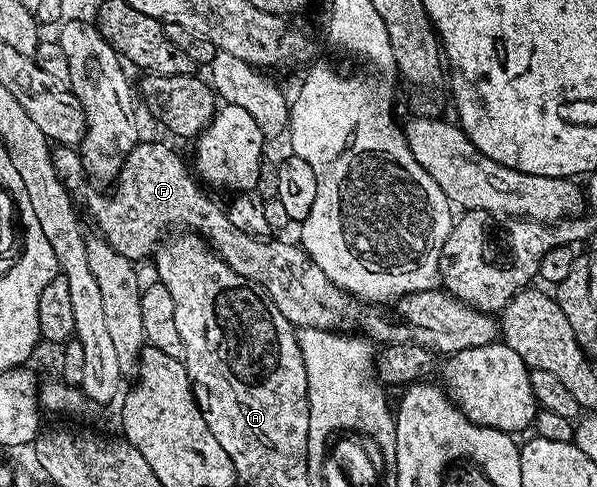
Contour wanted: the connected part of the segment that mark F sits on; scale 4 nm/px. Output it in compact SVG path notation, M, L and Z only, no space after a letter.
M138 140L136 147L127 154L125 161L121 164L121 171L115 178L117 186L110 193L93 193L89 197L89 213L93 216L94 223L97 224L96 232L104 237L107 243L111 243L111 247L115 247L115 251L119 251L119 255L127 255L129 261L138 263L146 260L170 231L192 231L209 242L213 252L225 260L227 267L231 267L231 271L243 275L243 279L260 287L265 296L273 302L275 308L294 327L320 327L323 330L351 331L354 330L353 327L359 325L363 329L361 330L362 334L376 344L415 342L417 345L425 346L445 357L471 347L492 344L498 338L499 323L492 314L471 308L470 305L463 303L439 287L427 291L406 293L398 298L396 307L388 308L391 309L389 311L383 310L386 309L383 307L379 308L364 303L360 298L339 288L337 284L331 283L331 279L328 279L327 275L323 275L320 267L310 261L294 242L293 246L289 241L273 241L274 239L253 237L251 234L239 231L228 219L226 210L221 205L217 206L197 186L198 178L194 176L191 169L190 173L188 167L185 166L184 159L175 150L168 149L163 142Z

